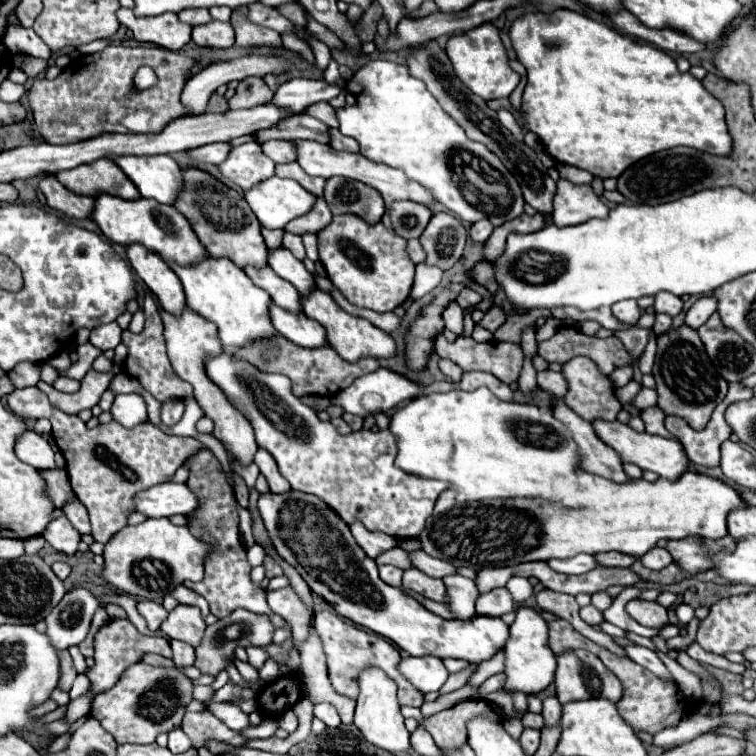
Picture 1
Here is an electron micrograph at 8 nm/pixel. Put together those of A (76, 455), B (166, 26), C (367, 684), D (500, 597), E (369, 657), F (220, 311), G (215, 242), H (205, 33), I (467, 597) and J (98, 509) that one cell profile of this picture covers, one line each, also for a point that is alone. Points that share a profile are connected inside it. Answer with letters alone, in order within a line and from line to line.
A J
B
C
D
E
F
G
H
I

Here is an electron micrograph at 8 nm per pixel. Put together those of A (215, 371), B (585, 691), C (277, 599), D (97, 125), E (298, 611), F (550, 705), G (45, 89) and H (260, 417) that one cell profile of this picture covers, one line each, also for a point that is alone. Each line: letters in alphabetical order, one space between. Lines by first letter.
A H
B
C E
D G
F

